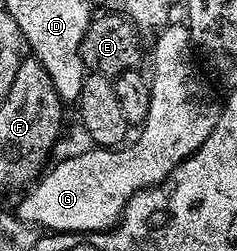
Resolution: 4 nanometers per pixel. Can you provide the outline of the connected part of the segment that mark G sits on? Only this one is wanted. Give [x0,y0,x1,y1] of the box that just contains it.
[17,24,221,234]

